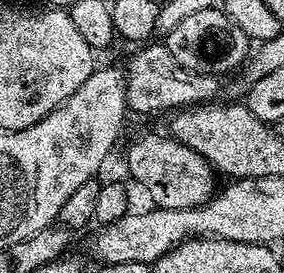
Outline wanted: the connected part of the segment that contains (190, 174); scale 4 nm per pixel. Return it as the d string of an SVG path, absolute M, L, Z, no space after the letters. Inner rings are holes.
M169 135L163 137L142 137L130 145L126 153L126 169L130 177L151 197L153 204L160 209L183 209L200 207L210 200L216 192L215 169L209 160L190 147L184 147Z

